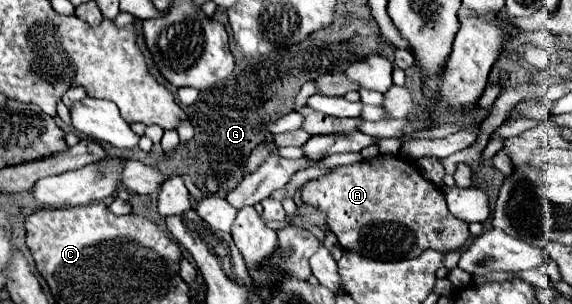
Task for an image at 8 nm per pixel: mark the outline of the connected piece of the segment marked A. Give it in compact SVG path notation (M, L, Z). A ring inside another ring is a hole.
M378 155L374 159L356 163L356 165L336 167L332 173L304 183L302 199L322 209L328 215L328 227L334 231L334 235L338 237L338 243L342 243L344 249L356 251L368 259L378 259L378 261L412 259L426 249L448 253L464 247L464 243L470 237L468 223L462 219L456 219L448 211L444 193L438 191L438 187L434 187L428 179L422 177L422 171L416 161L404 159L404 157Z

